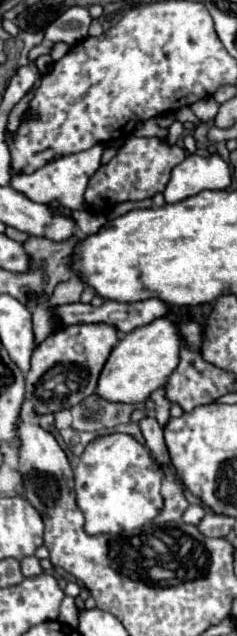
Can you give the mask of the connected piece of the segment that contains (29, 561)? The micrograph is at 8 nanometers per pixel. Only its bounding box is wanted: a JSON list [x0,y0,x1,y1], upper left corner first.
[20,557,42,577]

